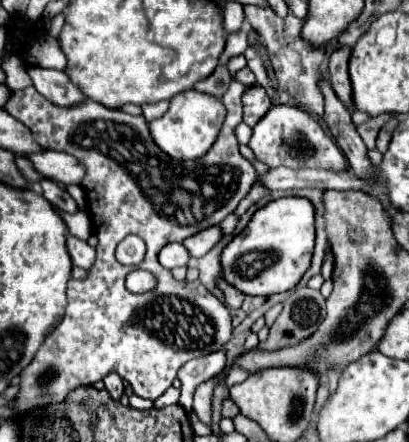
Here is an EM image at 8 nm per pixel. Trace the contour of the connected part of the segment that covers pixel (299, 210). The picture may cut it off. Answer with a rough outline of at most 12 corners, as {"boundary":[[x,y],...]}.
{"boundary":[[315,206],[259,208],[221,254],[251,296],[293,290],[311,266]]}

